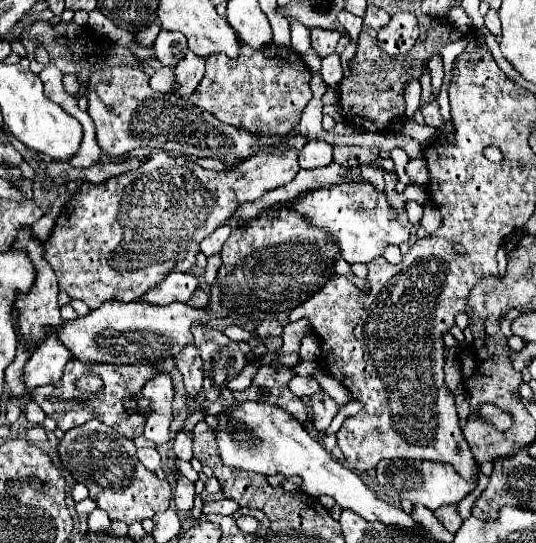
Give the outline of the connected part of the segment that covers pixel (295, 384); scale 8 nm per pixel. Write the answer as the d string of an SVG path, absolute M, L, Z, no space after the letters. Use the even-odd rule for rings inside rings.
M297 375L289 381L287 387L289 387L289 391L291 391L293 395L297 395L299 399L305 399L305 397L321 391L319 383L317 383L313 377L297 377Z

